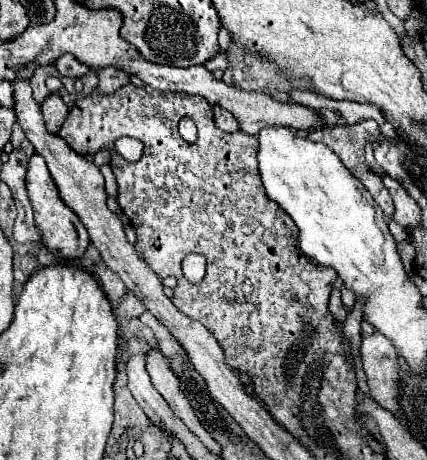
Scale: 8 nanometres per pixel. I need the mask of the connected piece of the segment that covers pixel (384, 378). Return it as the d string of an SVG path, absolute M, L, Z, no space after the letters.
M369 322L361 324L361 360L367 374L371 398L399 420L403 418L401 406L397 402L399 396L399 360L397 350L393 348L391 340L379 334Z

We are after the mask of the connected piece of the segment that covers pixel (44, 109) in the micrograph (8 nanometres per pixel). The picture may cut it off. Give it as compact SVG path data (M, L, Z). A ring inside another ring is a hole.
M51 94L43 100L41 104L41 114L43 114L43 120L45 120L45 128L55 134L59 130L59 126L63 124L65 116L67 116L67 106L65 102L57 96L57 94Z

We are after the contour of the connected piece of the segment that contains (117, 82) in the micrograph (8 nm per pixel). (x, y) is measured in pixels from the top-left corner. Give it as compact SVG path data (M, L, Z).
M113 66L99 70L97 90L101 94L111 94L111 92L119 90L119 86L125 86L125 84L129 84L129 74L125 74L123 70L117 70Z

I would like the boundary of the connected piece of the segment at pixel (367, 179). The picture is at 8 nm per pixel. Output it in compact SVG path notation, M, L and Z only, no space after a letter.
M365 120L365 122L359 122L359 124L355 124L355 126L337 126L337 128L327 128L327 130L315 130L315 132L311 132L307 138L309 138L309 140L323 142L325 146L329 146L329 148L341 158L341 162L351 170L351 174L353 174L355 178L359 178L361 184L369 190L369 194L373 196L373 200L381 206L383 214L385 214L387 218L391 218L395 206L393 206L393 200L391 200L387 188L383 186L383 178L381 178L381 176L375 176L375 172L371 172L371 170L365 166L365 144L367 144L367 142L375 142L377 136L379 136L379 128L375 126L375 122L373 122L373 120Z

